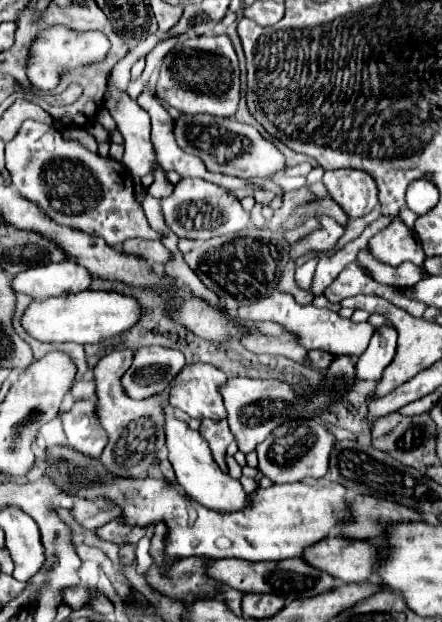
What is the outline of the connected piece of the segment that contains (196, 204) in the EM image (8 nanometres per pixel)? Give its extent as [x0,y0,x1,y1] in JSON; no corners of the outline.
[160,178,250,240]

